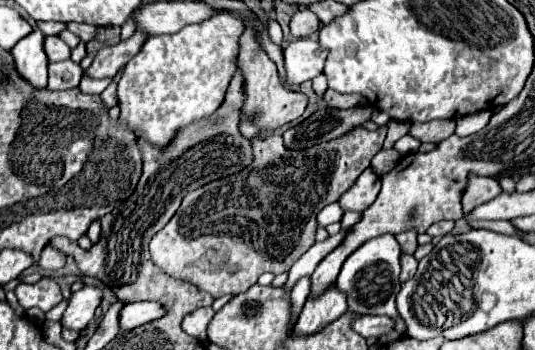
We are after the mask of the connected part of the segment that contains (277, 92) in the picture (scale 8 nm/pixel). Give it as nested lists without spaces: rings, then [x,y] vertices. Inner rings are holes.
[[[248,29],[242,37],[240,37],[240,55],[238,55],[242,73],[244,73],[244,81],[246,81],[246,101],[242,105],[242,113],[248,115],[258,115],[256,117],[256,125],[260,131],[272,131],[280,125],[286,125],[294,119],[298,119],[308,103],[308,97],[300,91],[290,91],[284,89],[284,85],[280,83],[276,65],[272,65],[272,61],[268,59],[268,55],[260,49],[260,45],[254,39],[254,31]]]

